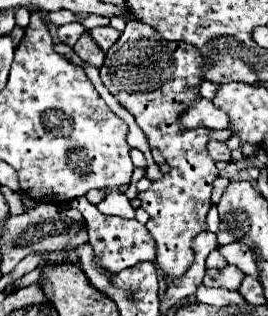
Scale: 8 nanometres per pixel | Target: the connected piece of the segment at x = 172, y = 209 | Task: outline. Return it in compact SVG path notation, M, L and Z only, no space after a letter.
M129 21L125 31L121 33L119 41L115 43L115 49L107 51L105 63L101 67L103 85L131 115L135 115L137 125L143 129L143 133L149 139L149 145L161 149L165 161L171 167L171 171L165 174L163 179L153 182L147 191L140 192L137 197L141 199L141 207L151 215L147 229L157 241L155 265L159 267L159 271L163 271L165 275L169 275L173 279L181 277L189 269L189 265L193 263L191 241L195 239L195 235L199 235L201 231L207 229L205 217L207 217L207 211L211 209L211 185L219 175L215 161L207 153L209 129L205 129L205 127L185 129L179 125L179 117L191 107L193 101L201 99L199 87L205 79L203 77L203 65L205 65L205 59L195 49L195 45L189 45L183 41L167 41L153 27L149 27L141 21Z

